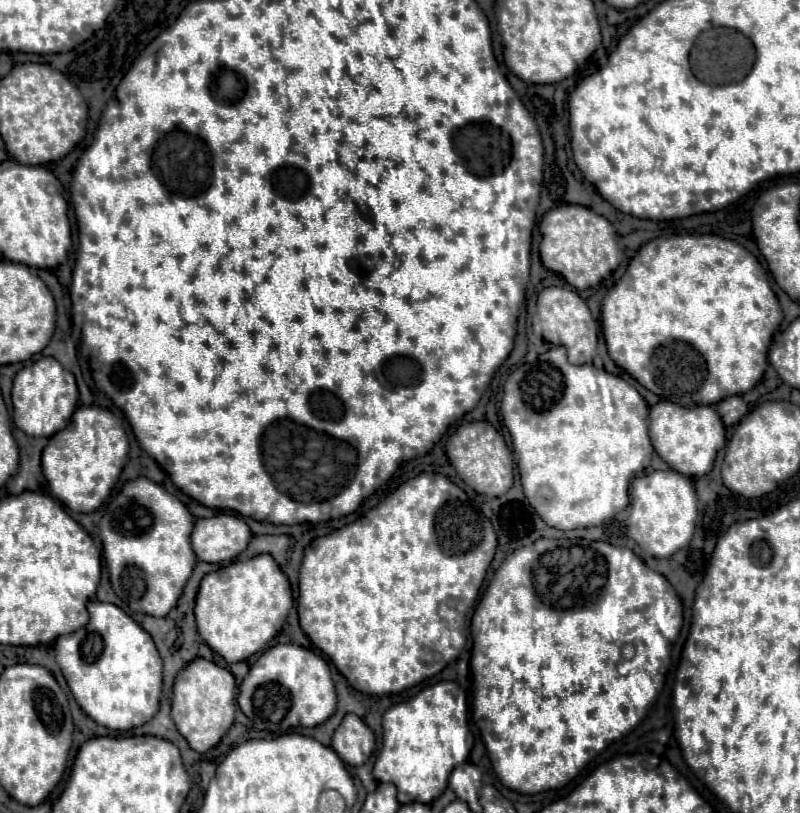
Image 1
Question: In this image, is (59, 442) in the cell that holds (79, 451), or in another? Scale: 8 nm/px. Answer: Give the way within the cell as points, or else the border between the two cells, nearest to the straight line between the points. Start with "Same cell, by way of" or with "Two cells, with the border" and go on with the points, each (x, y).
Same cell, by way of (69, 444)

